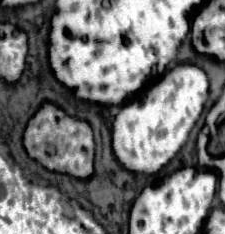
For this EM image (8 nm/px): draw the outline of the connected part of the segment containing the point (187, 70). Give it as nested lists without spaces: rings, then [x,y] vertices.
[[[177,64],[155,84],[123,104],[113,122],[113,152],[119,164],[137,174],[155,174],[177,156],[209,98],[209,76],[197,64]]]

